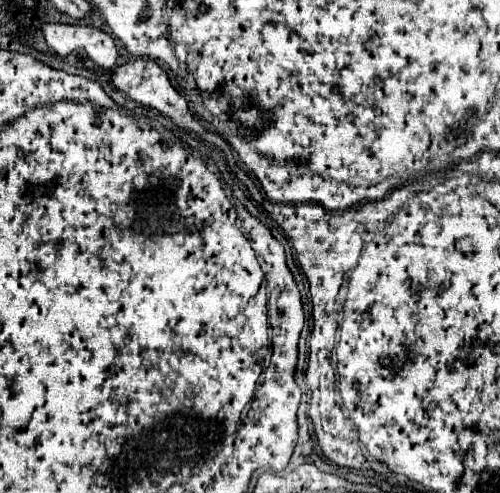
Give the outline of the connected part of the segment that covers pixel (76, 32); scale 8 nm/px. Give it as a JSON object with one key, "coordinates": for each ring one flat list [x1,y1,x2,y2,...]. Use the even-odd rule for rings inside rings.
{"coordinates":[[47,23,43,26,43,34,47,44,61,57,65,57,73,50,85,50,89,58,101,68,115,68,117,64,117,46,113,38,93,26,79,26,79,24]]}

